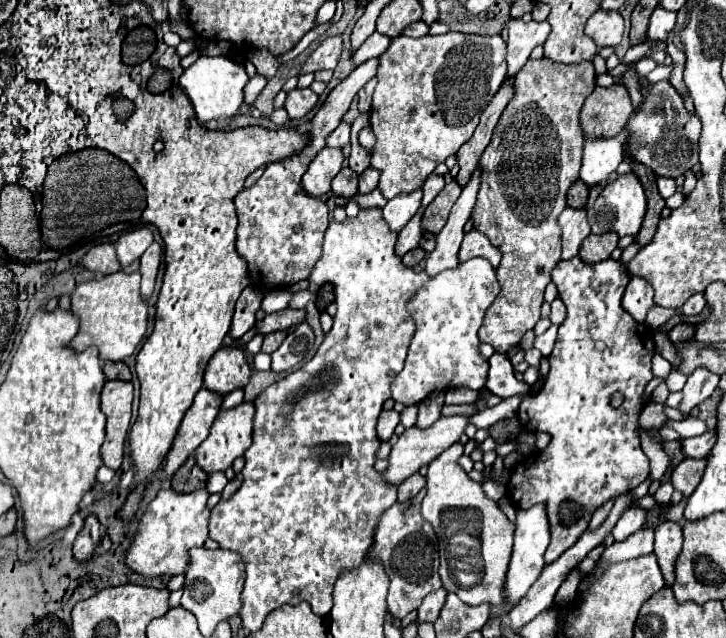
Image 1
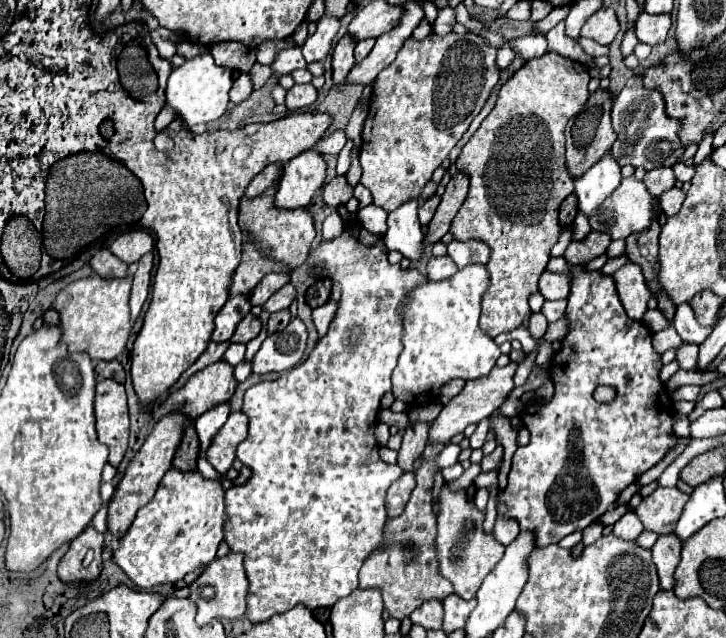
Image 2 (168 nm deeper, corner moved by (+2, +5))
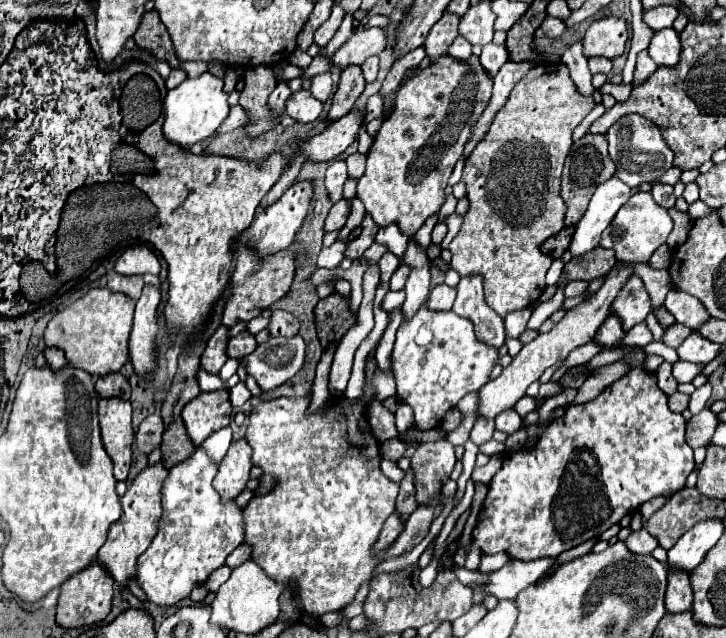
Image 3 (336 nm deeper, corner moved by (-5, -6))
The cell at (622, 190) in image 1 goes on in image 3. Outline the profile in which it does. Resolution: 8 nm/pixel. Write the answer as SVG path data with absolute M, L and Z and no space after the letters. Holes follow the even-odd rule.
M638 191L620 207L620 211L612 219L612 223L606 227L606 231L602 233L602 239L600 239L600 247L614 249L616 259L648 263L652 253L662 243L666 243L666 237L670 235L670 231L672 231L672 219L670 219L668 211L654 203L652 193Z

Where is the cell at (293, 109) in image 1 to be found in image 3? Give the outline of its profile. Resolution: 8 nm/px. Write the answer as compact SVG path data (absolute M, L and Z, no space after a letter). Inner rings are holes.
M302 89L298 93L292 93L292 97L288 99L286 113L300 123L310 123L310 121L316 121L318 115L322 113L322 103L314 99L310 91Z

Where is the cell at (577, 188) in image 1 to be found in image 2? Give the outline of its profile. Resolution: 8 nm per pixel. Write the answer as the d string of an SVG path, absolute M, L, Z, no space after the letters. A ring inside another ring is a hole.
M571 194L571 196L567 196L563 200L561 210L559 210L559 224L561 224L561 228L571 226L573 220L575 220L575 216L577 216L577 196Z

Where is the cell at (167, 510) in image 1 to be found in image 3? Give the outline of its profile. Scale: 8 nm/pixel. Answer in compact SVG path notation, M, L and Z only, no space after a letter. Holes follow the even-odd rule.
M198 449L188 461L170 469L162 487L162 517L150 547L138 557L136 583L156 605L174 605L186 599L196 585L202 585L212 571L224 565L226 557L244 541L242 509L234 501L222 501L212 487L218 465Z

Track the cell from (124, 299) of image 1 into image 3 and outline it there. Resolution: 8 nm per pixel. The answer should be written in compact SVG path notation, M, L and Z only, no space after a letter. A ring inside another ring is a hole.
M90 289L86 295L76 299L72 305L58 311L46 331L46 345L54 345L64 349L66 359L72 367L80 367L92 375L106 375L112 371L120 371L128 361L128 337L132 329L136 301L124 293L112 293L106 289Z

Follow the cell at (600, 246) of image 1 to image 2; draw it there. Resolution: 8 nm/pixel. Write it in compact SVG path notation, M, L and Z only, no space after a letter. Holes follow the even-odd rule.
M589 232L585 240L571 242L569 248L563 252L563 258L567 260L567 264L573 264L573 266L587 264L589 260L605 254L609 242L611 242L609 234L605 234L605 232Z

